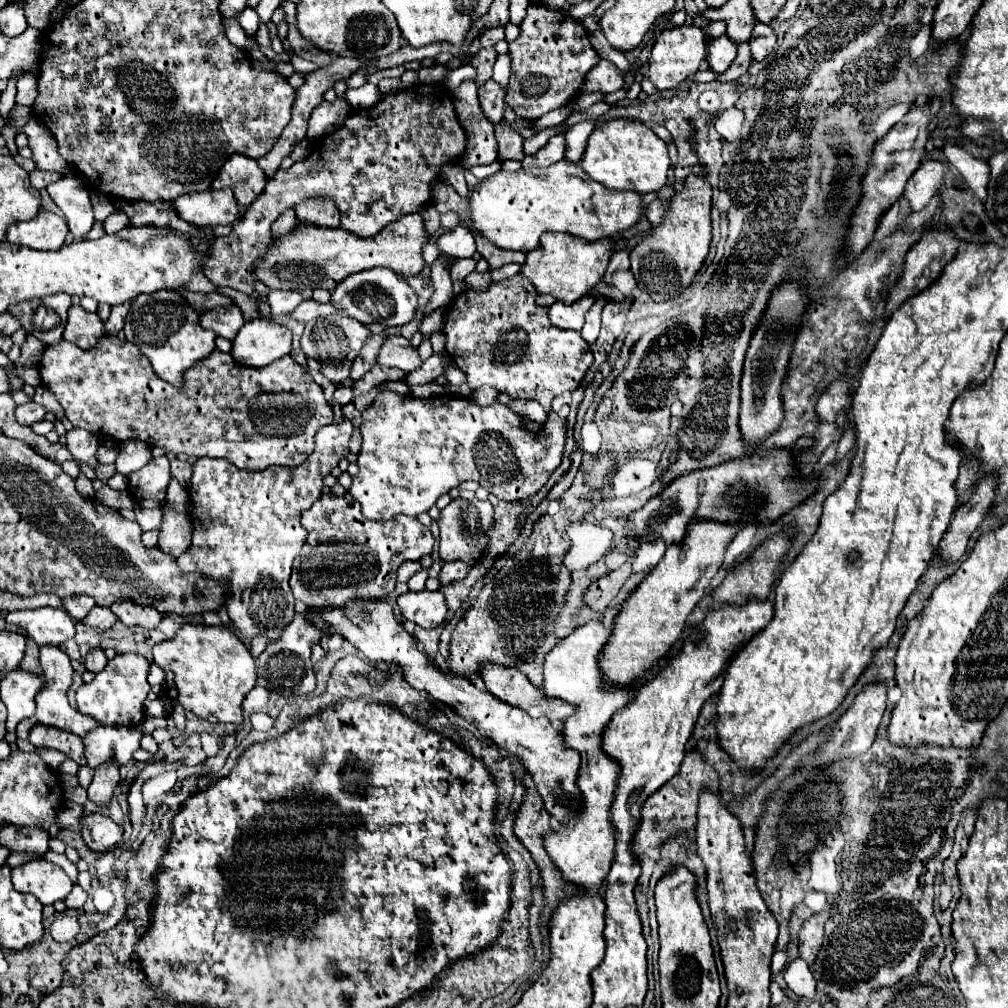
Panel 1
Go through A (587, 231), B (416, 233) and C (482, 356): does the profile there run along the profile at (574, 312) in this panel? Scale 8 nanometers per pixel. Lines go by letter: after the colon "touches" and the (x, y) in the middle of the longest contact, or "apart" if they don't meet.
A: apart
B: apart
C: touches (556, 325)

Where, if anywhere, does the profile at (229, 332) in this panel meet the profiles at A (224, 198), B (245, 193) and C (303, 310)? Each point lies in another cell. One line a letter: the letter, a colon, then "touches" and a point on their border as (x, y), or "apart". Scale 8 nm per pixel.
A: apart
B: apart
C: apart

